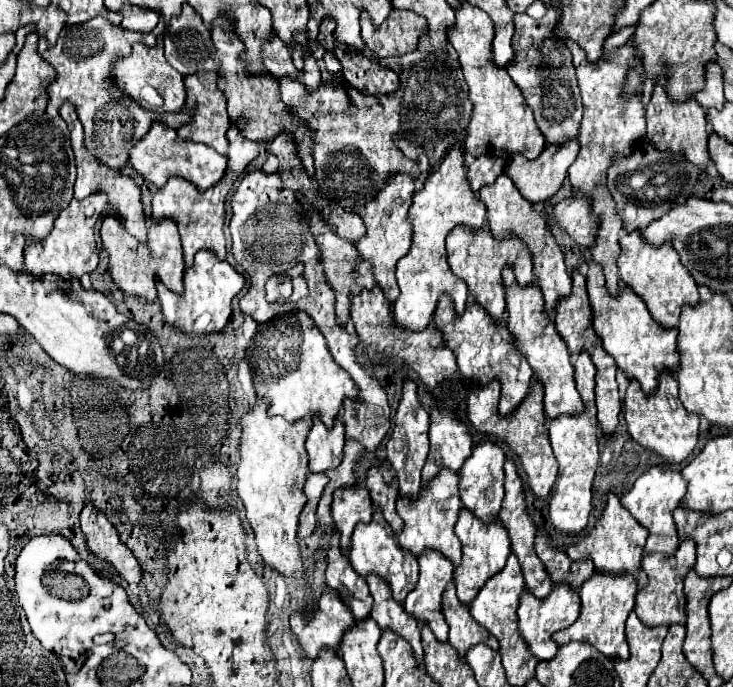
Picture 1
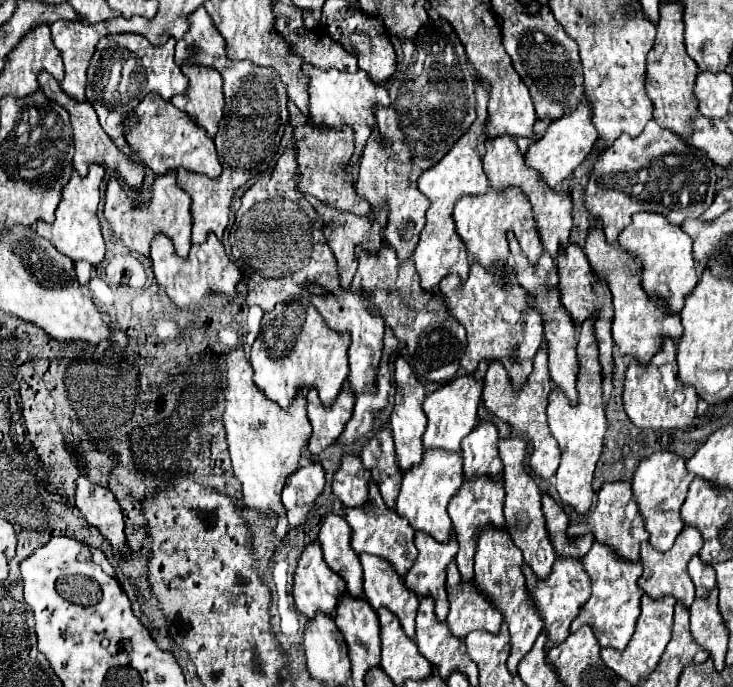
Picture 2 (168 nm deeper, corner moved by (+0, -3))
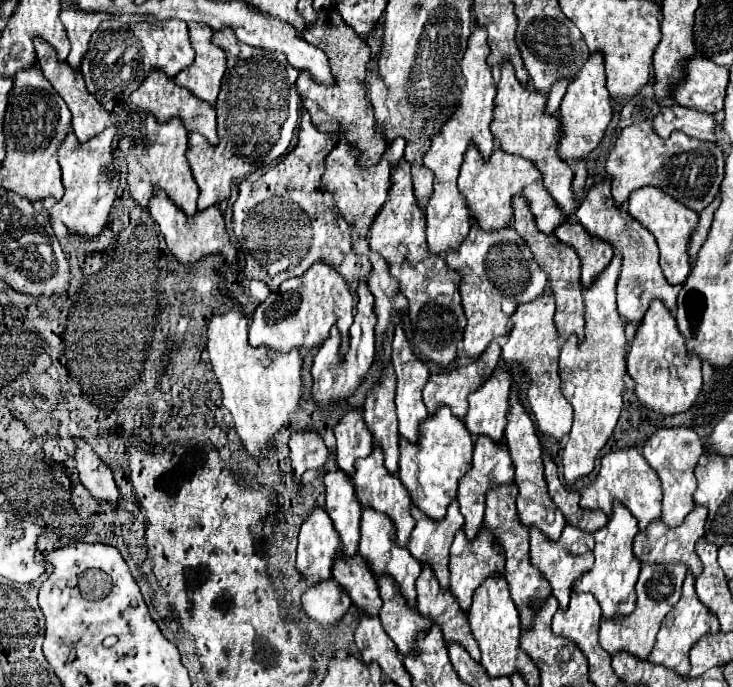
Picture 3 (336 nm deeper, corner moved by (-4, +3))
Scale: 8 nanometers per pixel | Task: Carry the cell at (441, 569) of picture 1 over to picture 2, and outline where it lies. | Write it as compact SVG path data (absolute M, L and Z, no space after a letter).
M416 532L414 544L418 548L418 558L410 572L404 576L406 588L416 596L430 596L436 602L436 618L440 622L448 616L448 598L446 598L446 568L458 552L458 542L452 538L448 544L432 540L424 532Z

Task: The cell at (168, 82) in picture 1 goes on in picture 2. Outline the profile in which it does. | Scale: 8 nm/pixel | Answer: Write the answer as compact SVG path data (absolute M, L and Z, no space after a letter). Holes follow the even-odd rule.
M112 34L98 42L88 68L86 98L94 106L104 130L108 128L108 120L110 120L110 128L120 126L122 118L130 116L136 104L140 104L140 100L148 92L154 92L164 100L170 100L172 96L186 92L188 78L174 62L174 44L176 40L170 38L162 46L152 46L148 40L144 40L144 36L138 34ZM108 62L112 62L112 66L108 66ZM142 70L144 70L144 78L142 78Z

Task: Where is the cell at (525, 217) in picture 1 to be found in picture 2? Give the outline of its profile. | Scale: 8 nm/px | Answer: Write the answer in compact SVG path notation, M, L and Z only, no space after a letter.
M510 136L488 138L486 140L486 154L484 154L482 162L484 162L484 174L488 176L492 190L504 192L508 186L516 186L528 196L544 252L548 252L552 258L556 258L560 254L560 250L568 246L568 236L570 236L570 228L572 228L572 202L570 202L570 198L566 194L558 194L558 192L550 190L542 182L542 178L532 168L528 168L524 164L524 154L516 148L516 142Z

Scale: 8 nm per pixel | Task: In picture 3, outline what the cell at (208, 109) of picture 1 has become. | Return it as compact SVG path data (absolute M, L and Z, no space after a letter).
M188 22L188 28L196 56L186 70L178 72L174 82L214 106L226 70L226 54L222 48L212 44L212 28L208 24Z

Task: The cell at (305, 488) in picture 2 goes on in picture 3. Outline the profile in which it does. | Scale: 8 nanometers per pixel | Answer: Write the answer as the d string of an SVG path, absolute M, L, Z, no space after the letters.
M298 430L290 434L290 460L294 468L294 478L300 482L300 476L310 468L322 468L328 458L328 448L318 432Z

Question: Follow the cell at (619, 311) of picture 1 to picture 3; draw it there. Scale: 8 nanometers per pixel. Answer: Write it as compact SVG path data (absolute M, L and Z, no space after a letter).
M608 178L594 184L588 190L588 194L584 196L580 208L576 210L576 218L590 234L602 238L604 242L610 242L616 250L622 252L624 262L622 262L622 272L620 272L618 290L616 290L618 292L618 312L624 320L640 322L654 298L662 300L668 308L674 308L680 286L672 286L666 282L666 278L660 270L660 264L658 264L658 246L656 246L654 236L640 222L636 222L628 214L626 208L616 206L610 186L612 186L612 182L608 182Z

